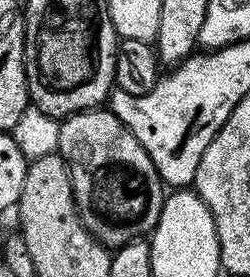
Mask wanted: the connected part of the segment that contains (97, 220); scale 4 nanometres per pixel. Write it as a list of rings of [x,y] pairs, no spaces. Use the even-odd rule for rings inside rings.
[[[105,107],[90,108],[86,112],[77,112],[65,117],[59,123],[60,138],[57,153],[70,171],[72,194],[78,207],[78,217],[90,233],[105,248],[117,250],[128,242],[153,233],[162,213],[164,185],[160,174],[156,174],[156,166],[152,166],[152,158],[136,142],[136,138]]]

